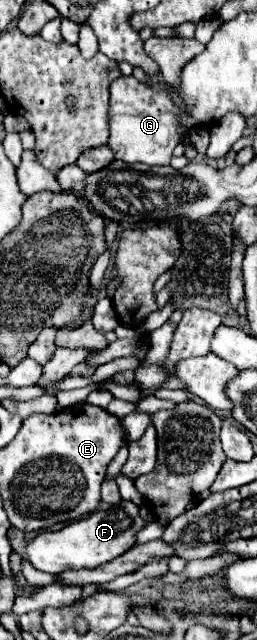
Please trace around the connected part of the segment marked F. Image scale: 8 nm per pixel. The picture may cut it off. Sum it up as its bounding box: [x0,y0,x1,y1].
[26,503,148,573]

